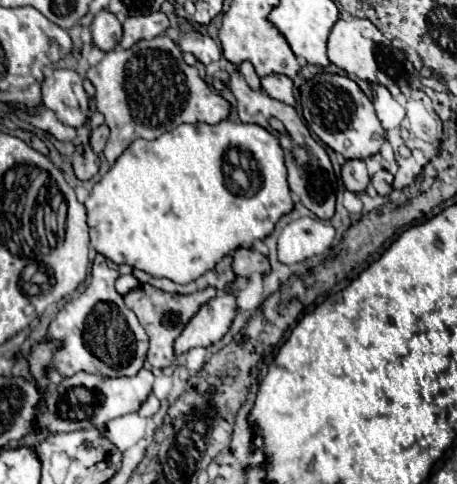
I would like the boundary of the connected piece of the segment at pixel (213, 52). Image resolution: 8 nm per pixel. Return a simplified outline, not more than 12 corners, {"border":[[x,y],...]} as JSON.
{"border":[[188,31],[180,37],[182,51],[190,51],[204,65],[222,57],[210,35]]}

